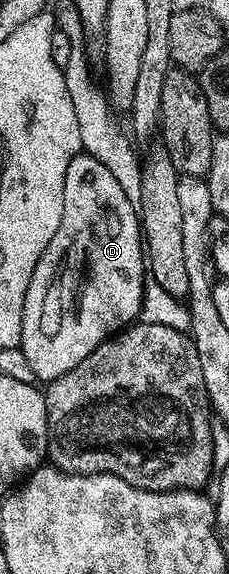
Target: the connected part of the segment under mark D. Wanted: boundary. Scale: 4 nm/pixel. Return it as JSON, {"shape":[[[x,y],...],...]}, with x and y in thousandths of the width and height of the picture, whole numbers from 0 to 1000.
{"shape":[[[367,265],[332,267],[323,279],[301,286],[301,300],[284,300],[284,341],[275,343],[275,368],[266,369],[266,390],[249,390],[249,404],[231,404],[231,418],[214,418],[214,432],[162,453],[162,467],[144,467],[144,481],[127,488],[127,502],[109,509],[109,537],[92,551],[92,592],[79,605],[100,611],[109,627],[127,627],[127,641],[144,641],[157,660],[175,667],[218,669],[301,641],[336,641],[389,613],[406,613],[445,596],[576,566],[611,552],[624,538],[624,507],[633,503],[633,430],[624,427],[624,404],[607,392],[598,368],[563,355],[559,343],[507,315],[507,308],[476,300],[476,293],[441,286],[406,270]]]}

